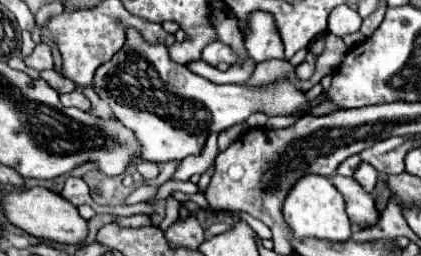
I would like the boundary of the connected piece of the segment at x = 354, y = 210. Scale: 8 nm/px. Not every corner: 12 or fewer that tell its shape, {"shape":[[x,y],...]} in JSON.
{"shape":[[334,175],[352,225],[370,229],[380,211],[352,177]]}

